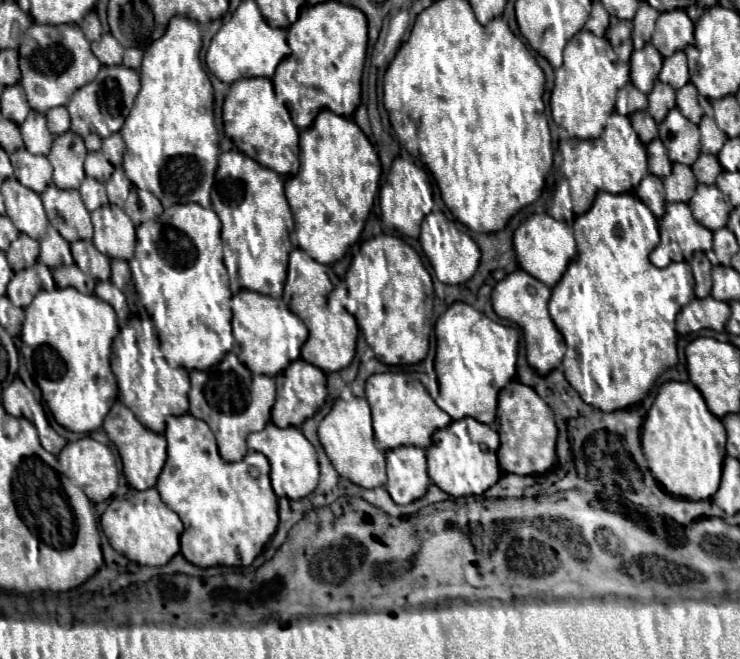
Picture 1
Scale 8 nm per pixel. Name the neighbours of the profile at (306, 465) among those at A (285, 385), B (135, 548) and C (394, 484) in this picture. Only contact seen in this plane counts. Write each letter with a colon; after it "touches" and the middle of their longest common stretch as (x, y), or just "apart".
A: touches (284, 427)
B: apart
C: apart

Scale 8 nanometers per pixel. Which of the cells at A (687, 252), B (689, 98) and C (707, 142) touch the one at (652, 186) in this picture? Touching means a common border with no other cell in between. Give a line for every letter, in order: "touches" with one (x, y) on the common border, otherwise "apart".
A: touches (664, 211)
B: apart
C: apart

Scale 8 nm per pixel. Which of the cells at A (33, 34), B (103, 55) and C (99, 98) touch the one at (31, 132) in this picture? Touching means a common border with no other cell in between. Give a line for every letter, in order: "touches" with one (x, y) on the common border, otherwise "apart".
A: touches (38, 111)
B: apart
C: apart

